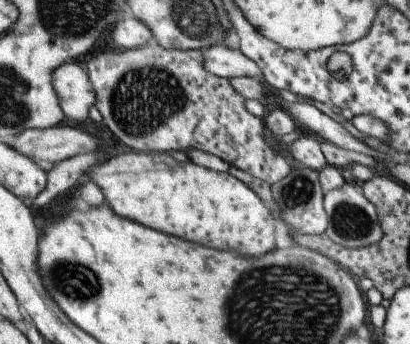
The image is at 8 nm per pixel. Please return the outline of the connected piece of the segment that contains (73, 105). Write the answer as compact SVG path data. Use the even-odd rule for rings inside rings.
M74 61L62 63L53 70L52 86L62 114L71 121L86 123L95 96L85 71Z

